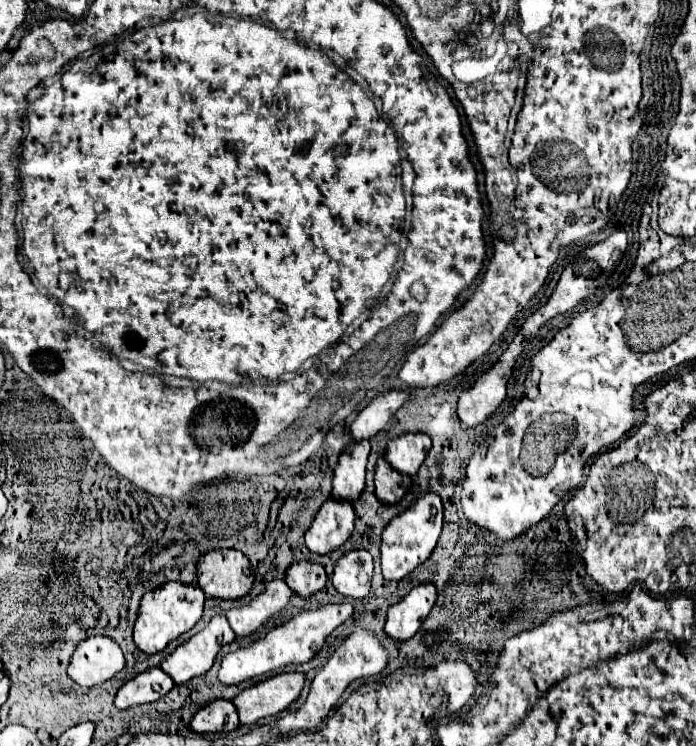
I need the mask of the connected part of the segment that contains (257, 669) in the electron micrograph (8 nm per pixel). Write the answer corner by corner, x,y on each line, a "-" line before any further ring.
349,602
329,604
329,606
323,606
323,608
317,608
317,610
301,612
297,616
293,616
289,622
271,628
269,634
265,638
257,640
253,646
229,652
221,662
219,680
223,684
239,684
239,682
251,680
255,676
267,674
271,670
277,670
277,668
283,668
283,666
289,666
289,664
305,664
321,650
325,638
337,626
341,626
347,618
351,618
351,614
353,614
353,606

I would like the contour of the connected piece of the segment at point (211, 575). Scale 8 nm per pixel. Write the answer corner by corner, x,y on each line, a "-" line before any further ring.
213,550
201,558
197,568
199,588
213,598
239,600
255,582
249,558
239,550

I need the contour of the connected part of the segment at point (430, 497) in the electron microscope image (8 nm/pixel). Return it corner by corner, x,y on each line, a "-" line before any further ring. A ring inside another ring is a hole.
433,492
421,496
411,508
407,508
403,514
393,518
389,526
383,530
381,536
381,566
383,566
383,578
385,580
401,580
409,572
413,572
419,564
423,564
433,548
437,546
437,540
441,536
443,526
443,504
441,498

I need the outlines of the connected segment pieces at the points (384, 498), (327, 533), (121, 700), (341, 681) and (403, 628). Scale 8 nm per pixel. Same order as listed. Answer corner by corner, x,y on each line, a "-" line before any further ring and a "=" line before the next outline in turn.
385,458
377,460
375,466
375,494
377,498
381,498
381,502
385,502
387,506
397,504
403,500
403,496
411,490
413,480
397,470
393,470
=
327,500
317,512
311,528
305,532
305,544
309,552
329,554
343,546
353,532
355,512
349,502
=
155,666
143,674
135,676
133,680
125,682
115,696
115,706
123,710
123,708
155,702
163,694
167,694
173,686
175,686
175,682
171,680
171,676
167,676
161,668
=
367,630
353,632
335,650
335,654
327,660
327,664
315,674
313,684
311,684
311,692
307,696
307,702
295,714
291,714
293,716
291,730
311,730
311,728
317,728
327,718
329,710
335,706
335,702
341,698
341,694
345,692
345,688
353,680
365,678
365,676
375,676
385,666
387,666
387,652
381,648
381,644
375,640
375,636
371,632
367,632
=
431,582
413,588
401,602
393,604
387,612
385,634
395,642
407,642
415,636
419,626
435,604
437,592

